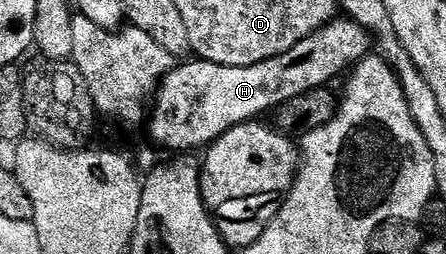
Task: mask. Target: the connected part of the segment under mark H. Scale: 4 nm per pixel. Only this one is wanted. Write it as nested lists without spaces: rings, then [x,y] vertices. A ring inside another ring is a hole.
[[[334,19],[295,43],[291,51],[251,67],[227,67],[200,59],[178,64],[160,81],[147,121],[149,133],[159,144],[173,149],[169,151],[204,150],[231,127],[260,118],[268,109],[275,111],[295,95],[326,88],[341,72],[364,62],[369,45],[371,49],[369,30],[350,19]]]

